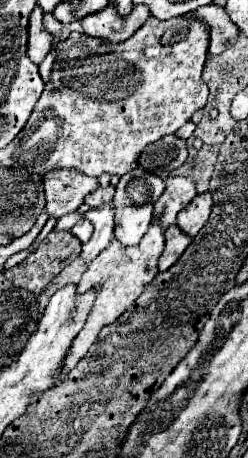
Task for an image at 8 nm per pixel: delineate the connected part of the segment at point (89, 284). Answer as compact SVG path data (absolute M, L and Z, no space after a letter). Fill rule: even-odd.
M154 216L148 232L142 236L140 244L122 246L116 238L112 238L112 242L90 262L88 270L82 274L82 280L78 282L78 292L82 294L90 288L98 288L98 298L92 306L92 312L90 312L84 328L78 332L78 336L72 342L72 348L68 350L62 372L74 368L76 362L96 342L96 336L98 336L100 328L114 322L124 310L128 310L128 306L132 306L132 302L138 298L138 294L144 290L144 286L154 280L154 276L158 274L158 258L160 258L162 250L164 250L164 230L160 228L160 218Z

